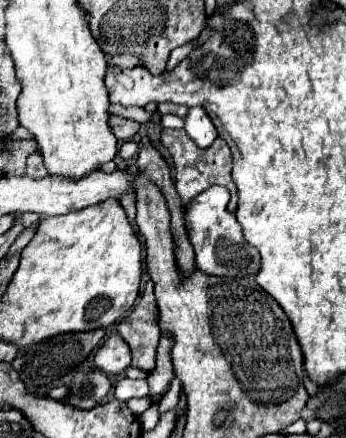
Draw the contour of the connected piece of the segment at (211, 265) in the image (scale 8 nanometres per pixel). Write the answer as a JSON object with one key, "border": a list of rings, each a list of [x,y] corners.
{"border":[[[210,186],[200,196],[196,196],[184,208],[186,232],[194,246],[196,266],[200,272],[210,276],[226,276],[226,278],[248,278],[260,270],[260,252],[244,240],[236,216],[226,210],[228,200],[230,200],[230,192],[224,186]]]}

